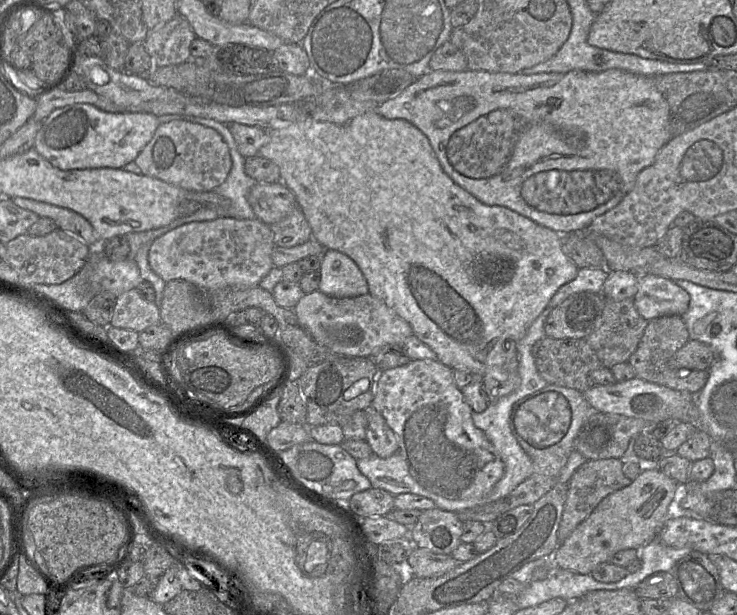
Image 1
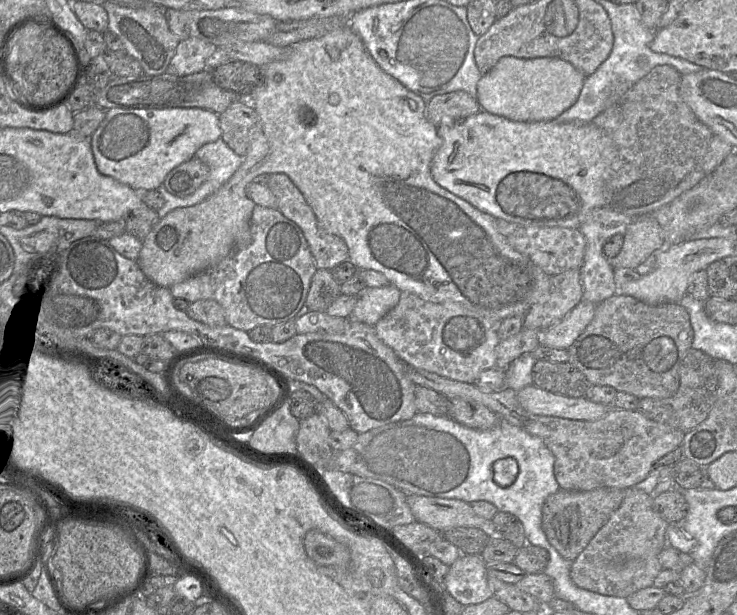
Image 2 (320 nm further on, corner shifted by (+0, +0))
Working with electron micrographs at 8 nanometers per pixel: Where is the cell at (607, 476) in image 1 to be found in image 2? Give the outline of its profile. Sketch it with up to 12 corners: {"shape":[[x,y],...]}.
{"shape":[[631,487],[572,562],[579,588],[653,586],[669,524]]}

